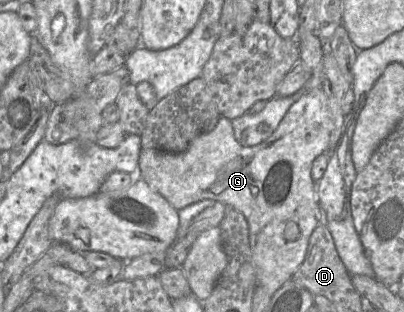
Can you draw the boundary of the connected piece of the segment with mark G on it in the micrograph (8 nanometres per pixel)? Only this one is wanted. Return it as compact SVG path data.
M321 88L309 90L299 100L291 105L279 126L274 133L264 142L248 147L240 145L234 137L234 130L232 121L223 116L217 125L209 132L198 135L189 145L189 147L182 153L170 153L157 149L142 149L139 156L138 167L140 175L143 180L156 192L161 194L176 210L181 210L193 203L204 199L212 199L216 202L222 202L227 207L232 207L236 211L242 213L249 225L249 241L252 250L252 257L256 268L257 283L263 287L264 290L272 296L284 283L289 281L293 274L298 270L303 263L308 245L309 239L314 229L319 225L320 205L316 195L316 183L311 177L311 168L314 159L322 153L327 153L329 150L329 141L331 132L333 130L333 122L328 112L328 105L326 96Z

